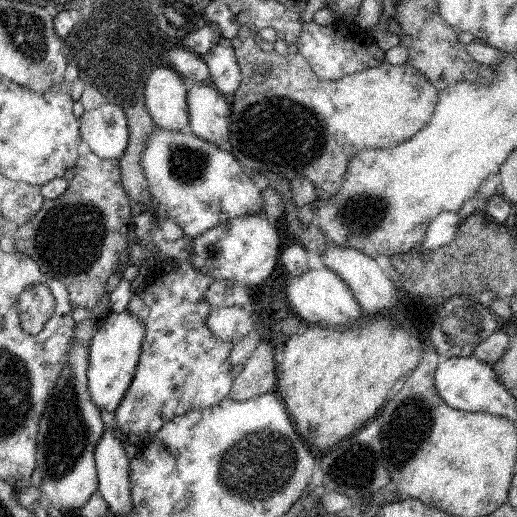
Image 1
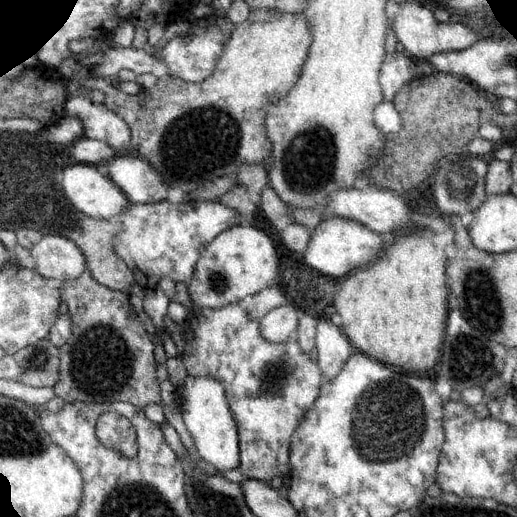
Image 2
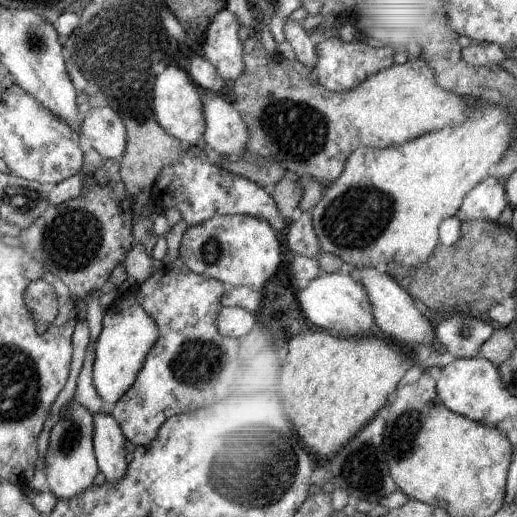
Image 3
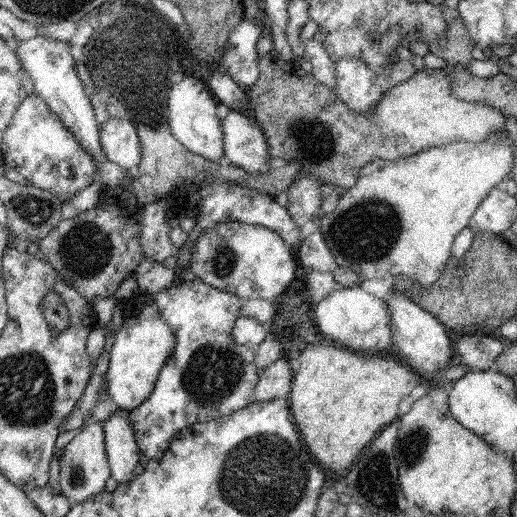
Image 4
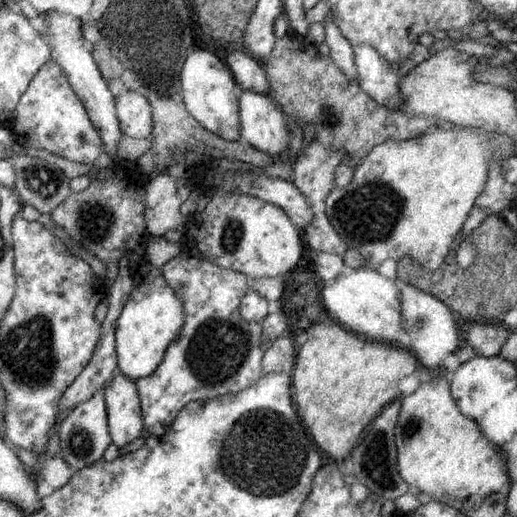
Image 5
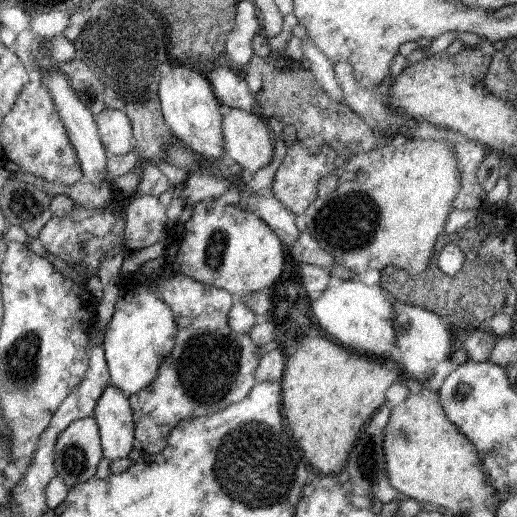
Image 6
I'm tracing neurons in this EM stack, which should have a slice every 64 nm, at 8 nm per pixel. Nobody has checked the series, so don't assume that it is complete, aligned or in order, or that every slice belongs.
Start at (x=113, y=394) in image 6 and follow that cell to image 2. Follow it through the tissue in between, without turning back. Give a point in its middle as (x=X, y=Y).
(x=268, y=503)

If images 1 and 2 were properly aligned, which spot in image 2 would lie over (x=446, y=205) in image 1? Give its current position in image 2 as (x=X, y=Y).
(x=370, y=99)

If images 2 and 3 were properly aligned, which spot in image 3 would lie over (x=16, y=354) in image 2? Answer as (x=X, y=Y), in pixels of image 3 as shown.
(x=10, y=179)

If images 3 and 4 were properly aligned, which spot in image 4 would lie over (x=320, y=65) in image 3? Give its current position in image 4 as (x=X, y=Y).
(x=333, y=76)

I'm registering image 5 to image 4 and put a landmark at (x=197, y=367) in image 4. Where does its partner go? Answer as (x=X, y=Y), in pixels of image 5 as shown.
(x=200, y=341)

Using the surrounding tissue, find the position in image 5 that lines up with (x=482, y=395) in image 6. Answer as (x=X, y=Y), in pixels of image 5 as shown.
(x=494, y=391)

